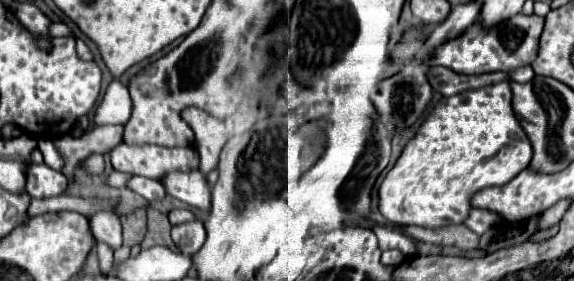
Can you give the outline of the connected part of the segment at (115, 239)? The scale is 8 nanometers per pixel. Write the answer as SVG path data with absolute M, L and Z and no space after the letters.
M96 212L94 218L90 218L90 228L96 240L102 240L106 244L110 244L112 248L118 248L122 244L122 228L120 228L120 220L114 212Z

